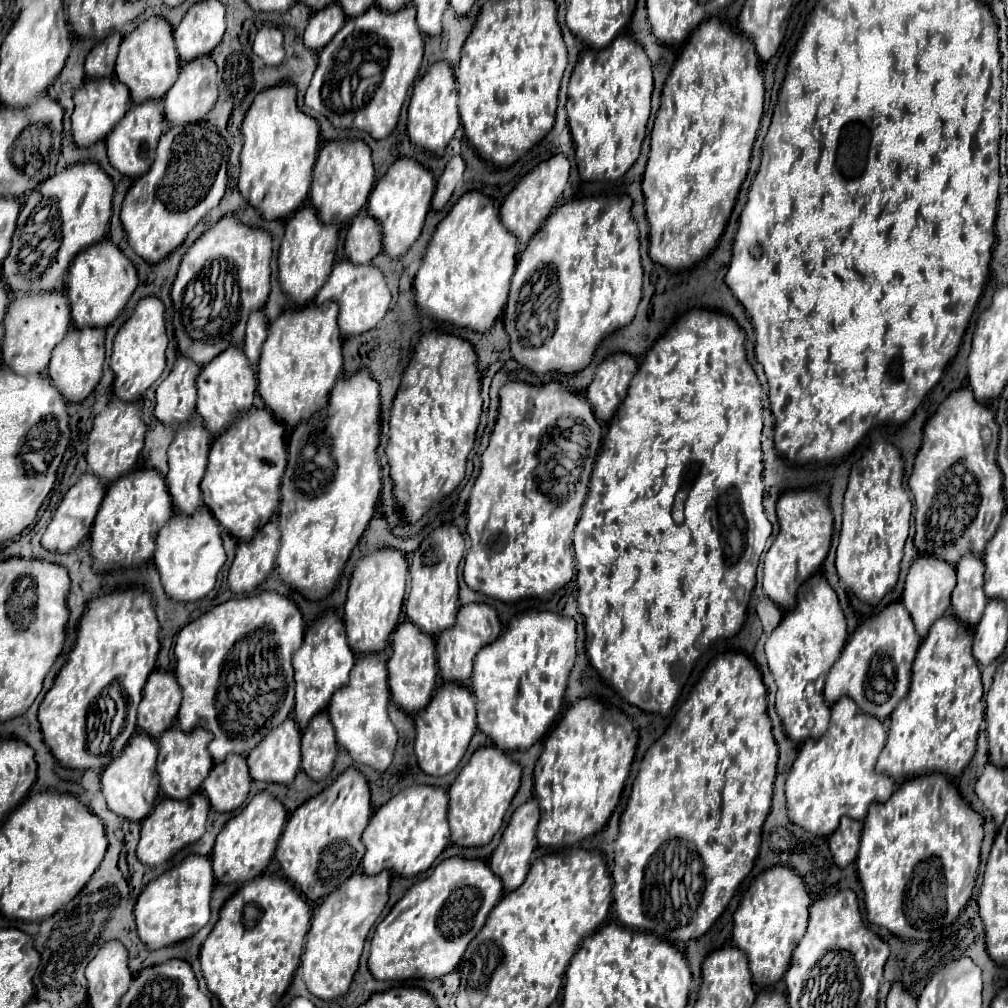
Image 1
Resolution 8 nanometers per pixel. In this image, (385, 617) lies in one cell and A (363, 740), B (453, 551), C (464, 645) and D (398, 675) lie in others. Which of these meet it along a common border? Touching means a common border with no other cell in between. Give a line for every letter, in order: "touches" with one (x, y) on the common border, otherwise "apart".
A: touches (370, 653)
B: touches (407, 571)
C: apart
D: touches (391, 632)

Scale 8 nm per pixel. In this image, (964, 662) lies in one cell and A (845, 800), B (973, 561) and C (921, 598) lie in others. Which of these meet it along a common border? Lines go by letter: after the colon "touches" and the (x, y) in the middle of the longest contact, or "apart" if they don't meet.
A: touches (878, 757)
B: touches (961, 620)
C: touches (934, 623)

